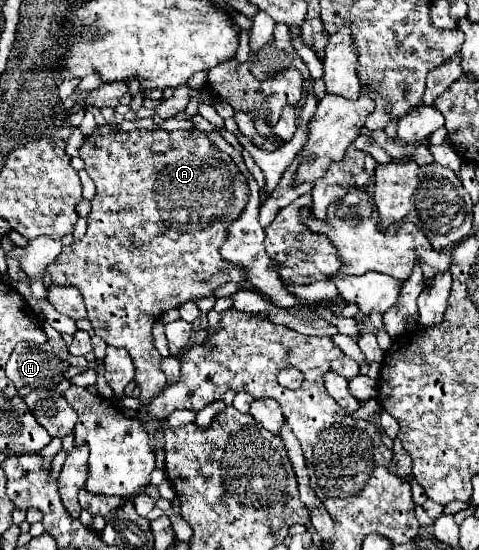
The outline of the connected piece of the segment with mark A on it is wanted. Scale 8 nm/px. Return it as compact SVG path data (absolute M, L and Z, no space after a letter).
M97 125L89 137L85 137L79 157L85 163L85 171L93 179L97 193L91 201L89 227L83 239L73 241L57 255L57 259L45 267L51 275L51 283L59 287L79 287L87 317L95 333L115 347L129 351L137 371L135 383L141 387L141 405L157 395L167 383L159 369L161 355L153 347L151 327L167 309L177 309L187 301L197 301L215 293L223 283L241 283L245 269L221 259L221 245L229 235L229 223L241 217L249 201L249 187L245 175L223 155L205 135L193 131L111 131Z

